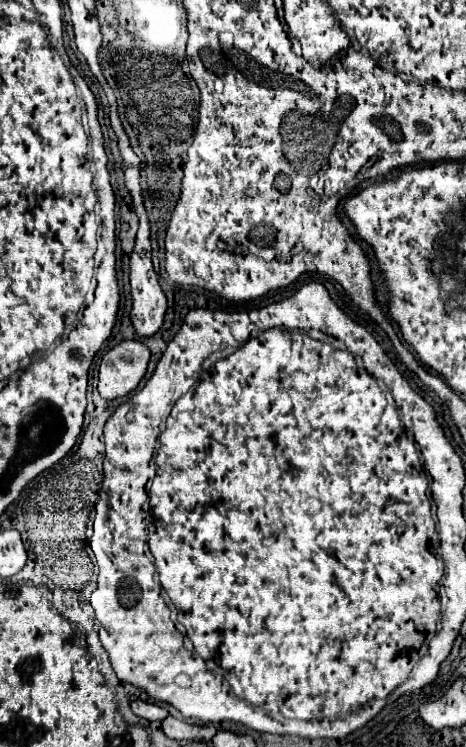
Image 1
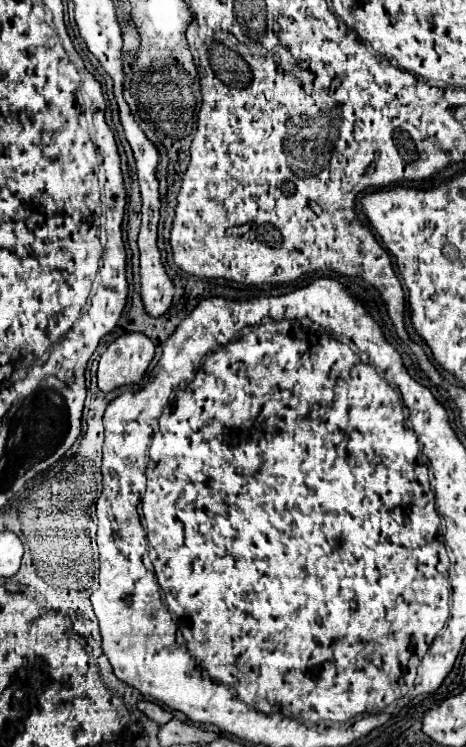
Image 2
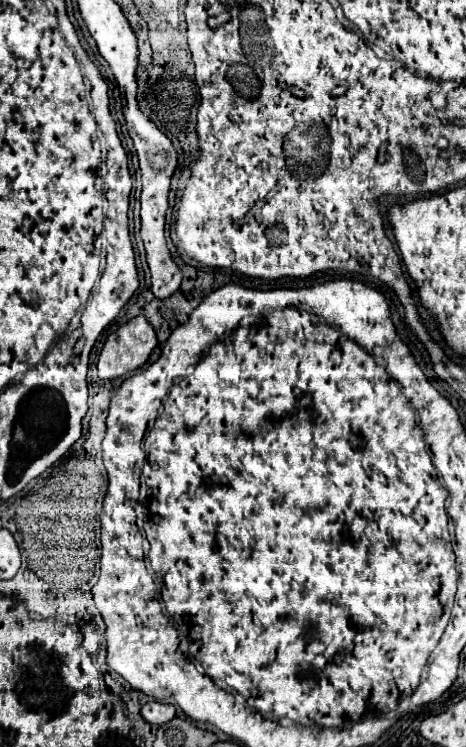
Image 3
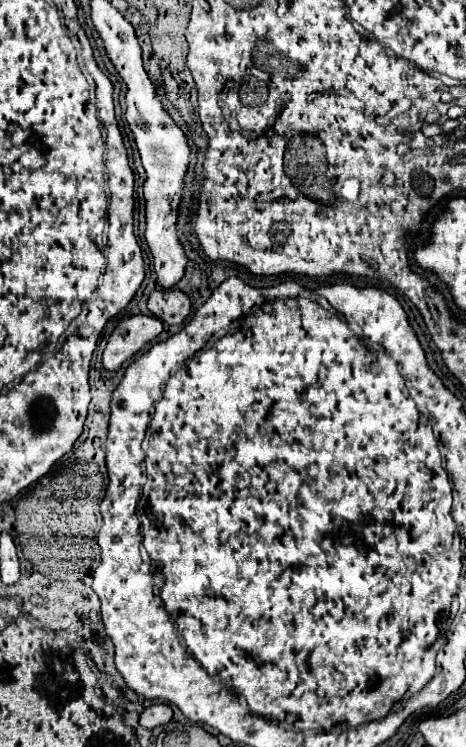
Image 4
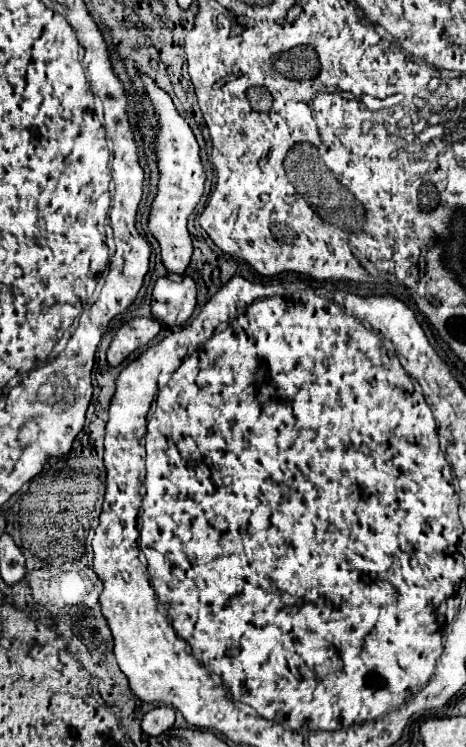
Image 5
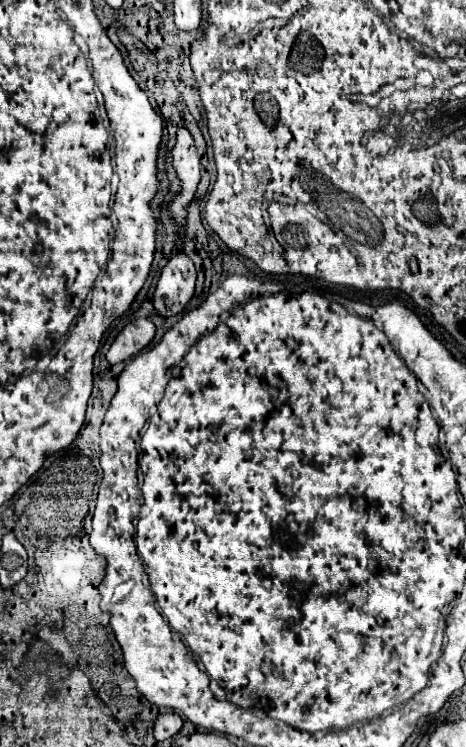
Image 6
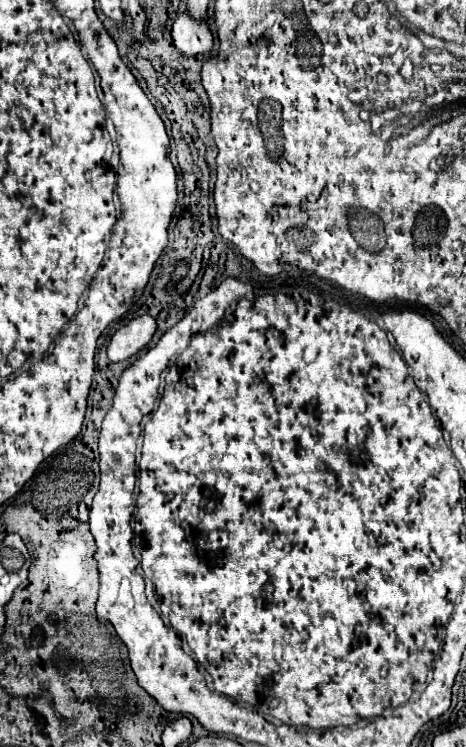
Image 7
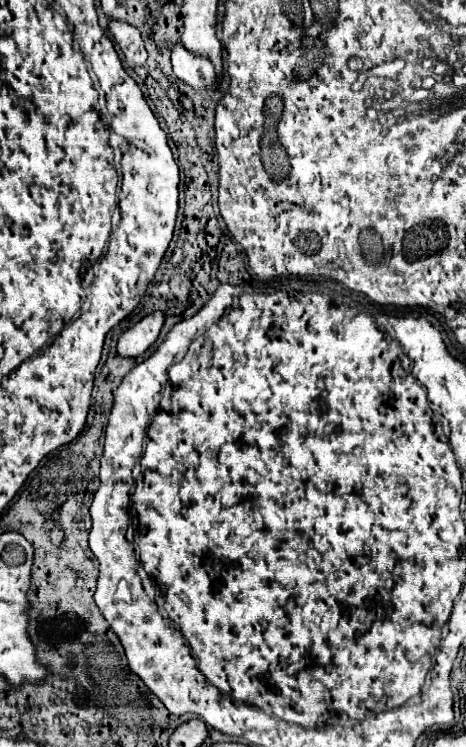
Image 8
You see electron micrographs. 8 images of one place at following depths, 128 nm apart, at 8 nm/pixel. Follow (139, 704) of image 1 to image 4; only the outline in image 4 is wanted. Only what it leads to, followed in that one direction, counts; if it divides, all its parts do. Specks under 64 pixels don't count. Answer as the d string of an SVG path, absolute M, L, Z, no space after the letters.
M152 704L140 714L140 726L152 730L172 720L172 708L168 704Z

